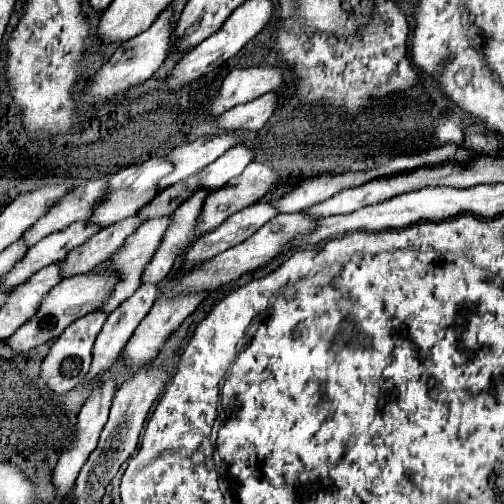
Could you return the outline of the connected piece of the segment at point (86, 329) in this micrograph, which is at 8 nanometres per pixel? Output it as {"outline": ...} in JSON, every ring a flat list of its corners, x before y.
{"outline":[[89,312,87,316,79,318,77,322,73,322,71,326,65,328,65,332,53,342,49,354,45,356,43,364,41,364,41,380,55,392,55,394,65,394,69,390,73,390,77,384,81,384,89,372,91,366,91,350,95,344,95,338,105,322,107,314,105,312]]}

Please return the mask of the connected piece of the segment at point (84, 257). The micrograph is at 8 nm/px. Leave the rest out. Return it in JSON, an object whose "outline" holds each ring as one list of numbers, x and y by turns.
{"outline":[[139,216,125,218,109,228,103,228,97,236,91,236,85,244,81,244,81,248,73,248,73,252,69,252,69,256,61,262,61,278,85,274,97,268,125,242,127,236,139,228,139,224,143,224]]}

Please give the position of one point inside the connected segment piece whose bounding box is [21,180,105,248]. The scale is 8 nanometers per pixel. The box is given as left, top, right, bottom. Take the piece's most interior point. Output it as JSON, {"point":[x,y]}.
{"point":[77,204]}

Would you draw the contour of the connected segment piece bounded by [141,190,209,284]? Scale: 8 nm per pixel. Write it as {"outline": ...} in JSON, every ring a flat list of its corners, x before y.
{"outline":[[195,192,189,200,185,200,173,214,171,214,171,224,165,230,165,236,157,248,157,252,153,254,153,260,149,260,149,268,145,268,141,282,147,284,159,284,169,270,173,268,175,260,183,254,181,250,185,250,185,246,189,246,193,242,193,228,197,222,197,216,203,208,203,200,205,194,209,192]]}

